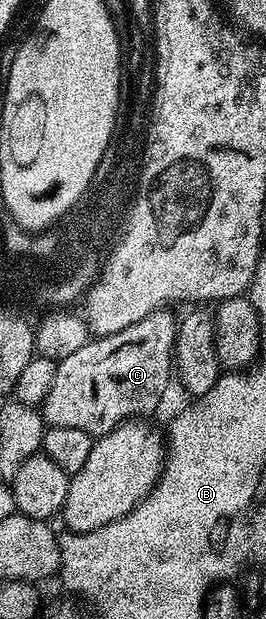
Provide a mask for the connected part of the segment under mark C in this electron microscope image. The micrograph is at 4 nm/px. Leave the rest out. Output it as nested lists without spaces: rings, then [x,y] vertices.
[[[161,307],[153,314],[141,318],[141,322],[133,322],[133,326],[117,330],[117,334],[90,339],[85,346],[58,361],[53,386],[41,405],[44,421],[53,428],[70,426],[98,438],[111,432],[118,424],[125,424],[143,414],[139,412],[153,411],[167,392],[167,379],[170,381],[173,376],[177,316],[171,312],[174,311],[170,307]]]

